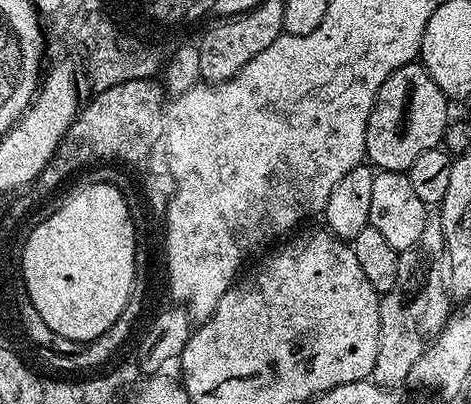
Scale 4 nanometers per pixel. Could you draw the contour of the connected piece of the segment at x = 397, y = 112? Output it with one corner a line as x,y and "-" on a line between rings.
413,61
394,69
390,77
378,89
378,97
366,125
364,153
367,162
381,171
407,172
414,160
426,149
434,149
444,142
444,130
448,128
450,101
434,85
434,77
419,61

